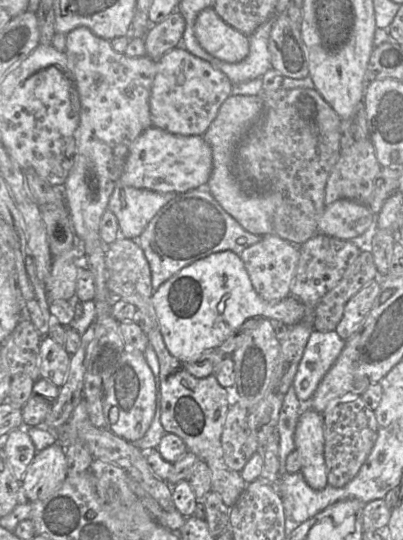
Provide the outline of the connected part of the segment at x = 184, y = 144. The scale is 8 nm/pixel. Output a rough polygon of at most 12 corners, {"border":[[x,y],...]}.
{"border":[[151,126],[130,144],[119,182],[183,193],[206,188],[203,136]]}

